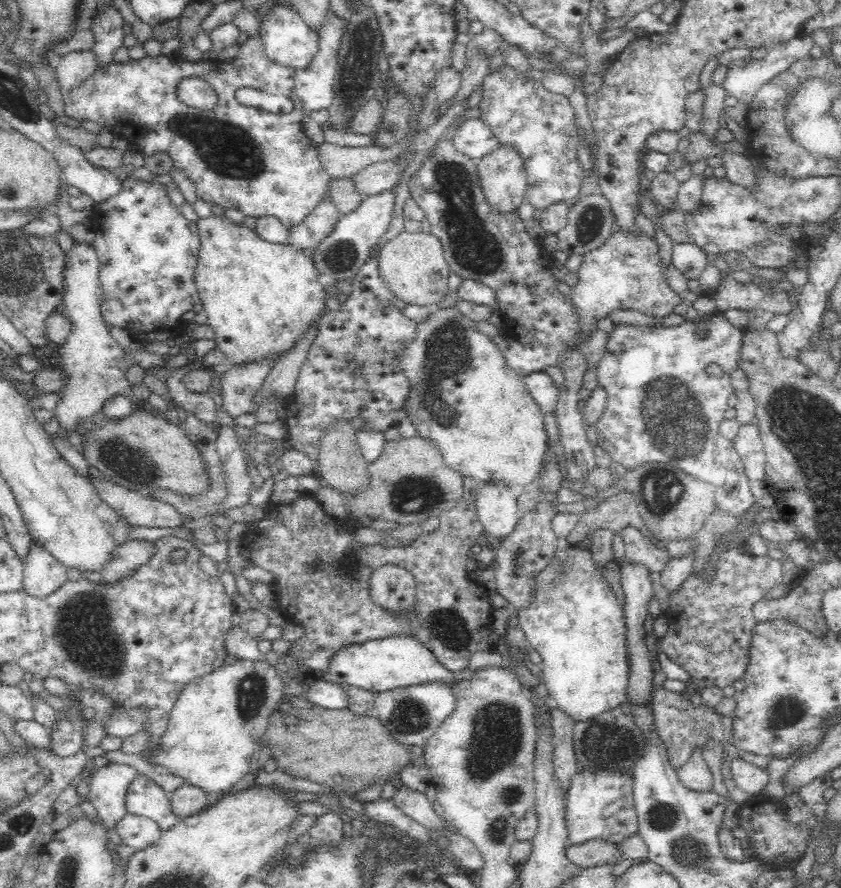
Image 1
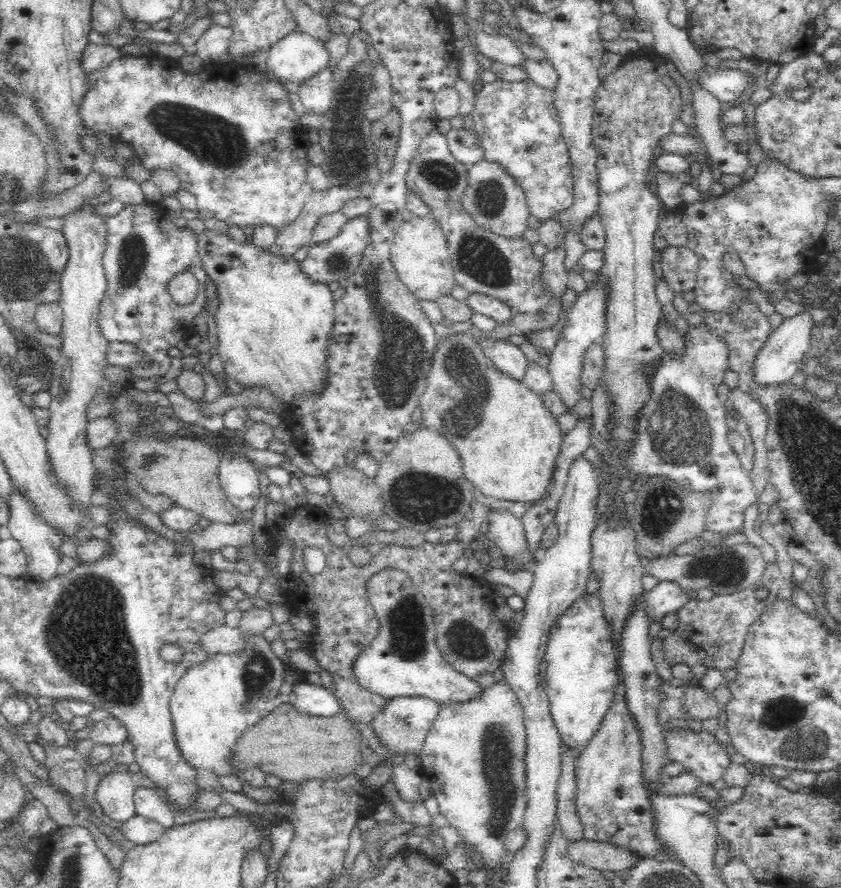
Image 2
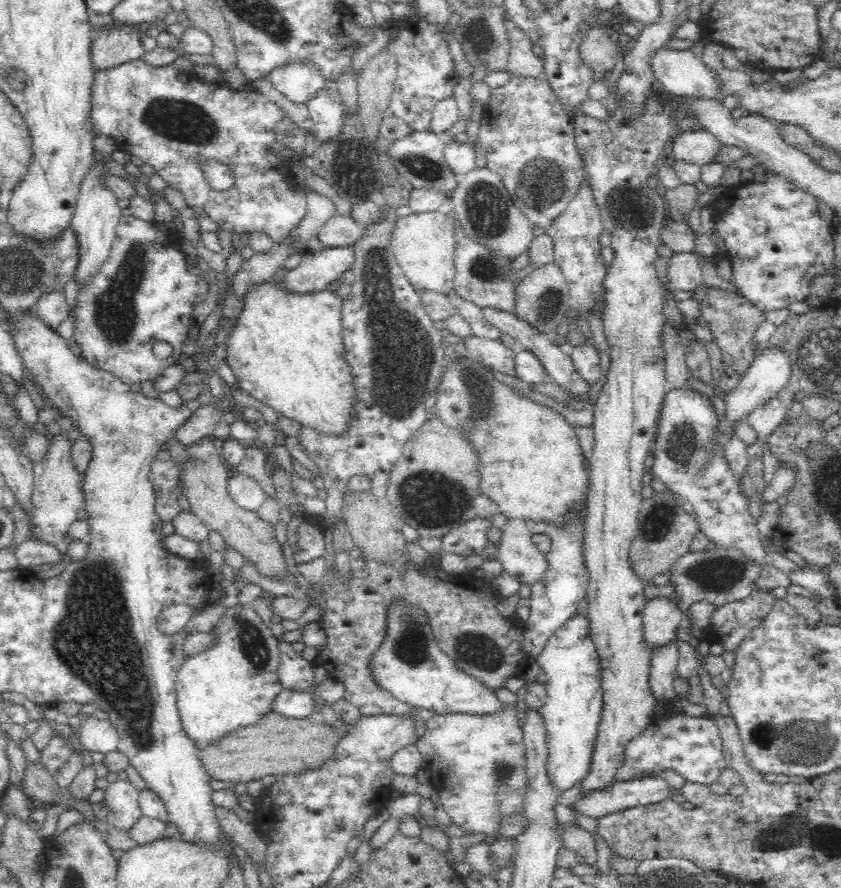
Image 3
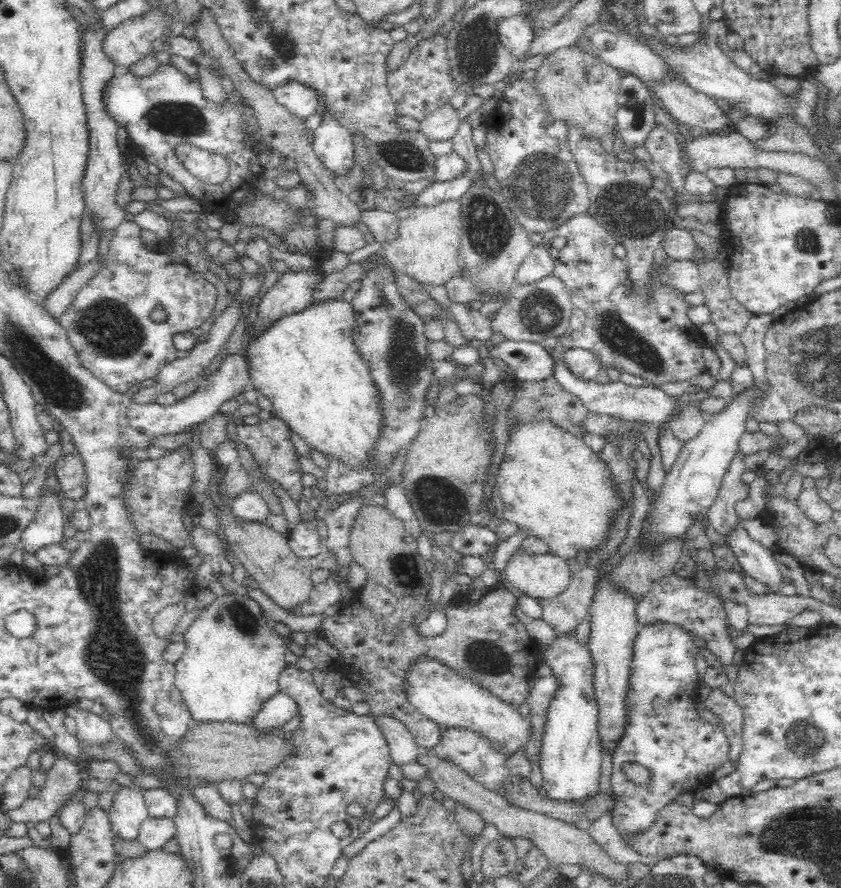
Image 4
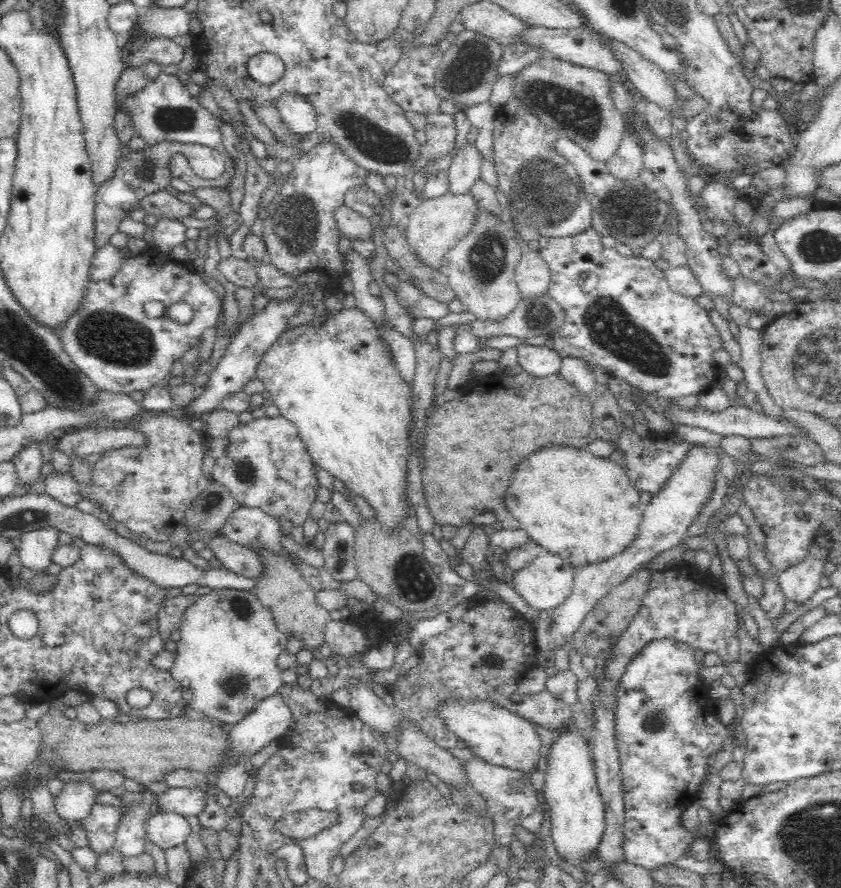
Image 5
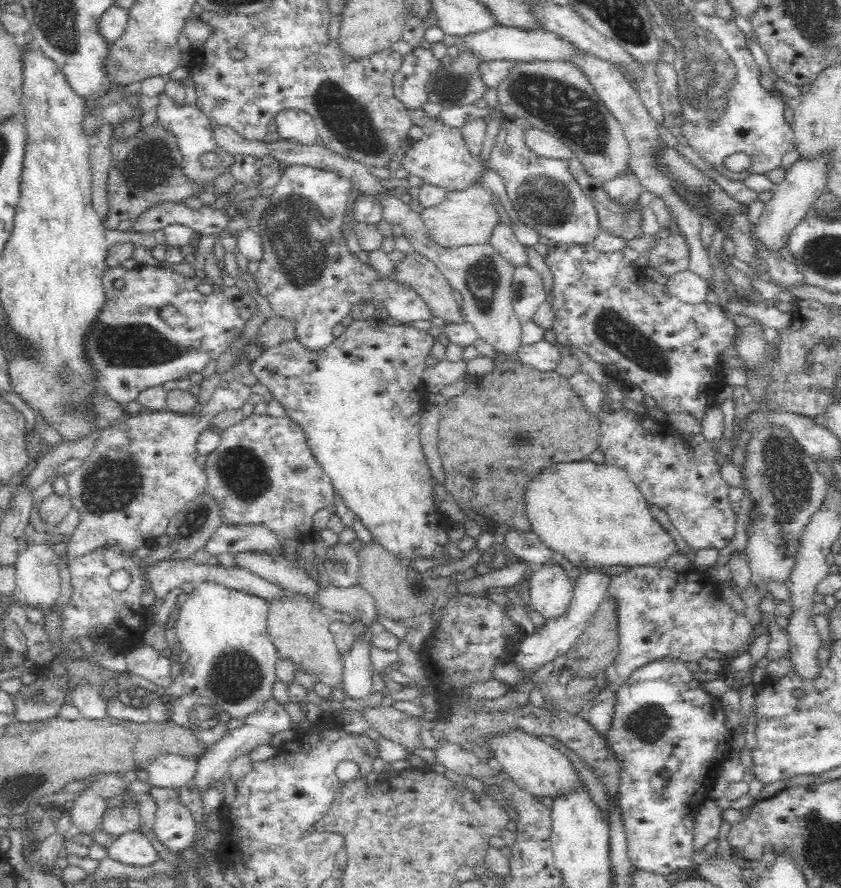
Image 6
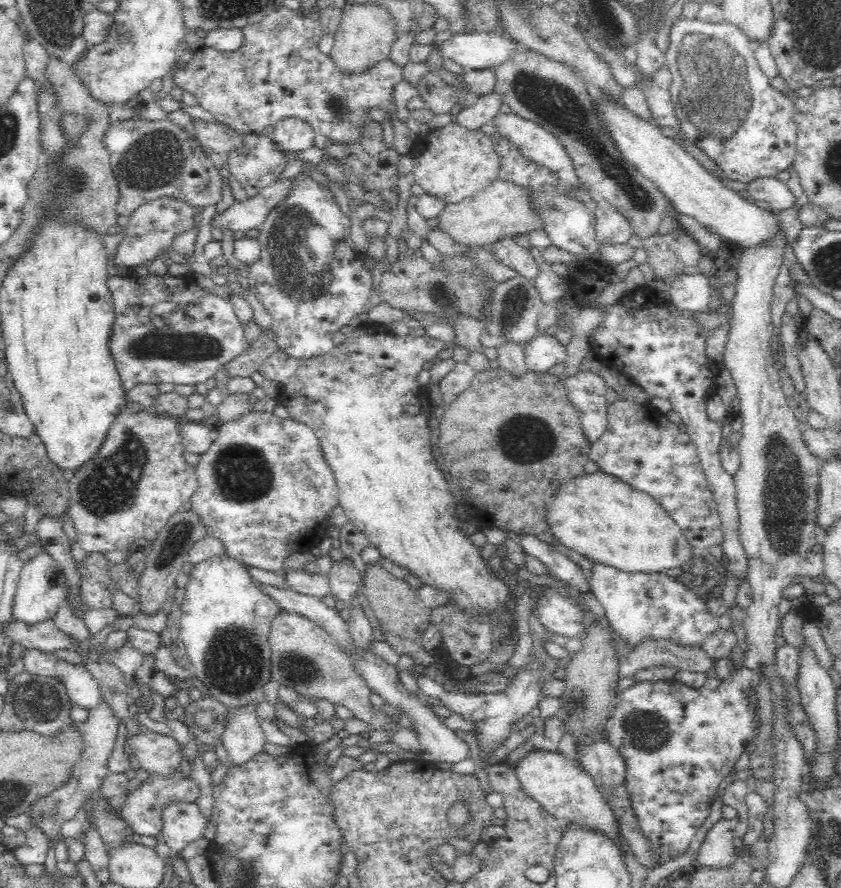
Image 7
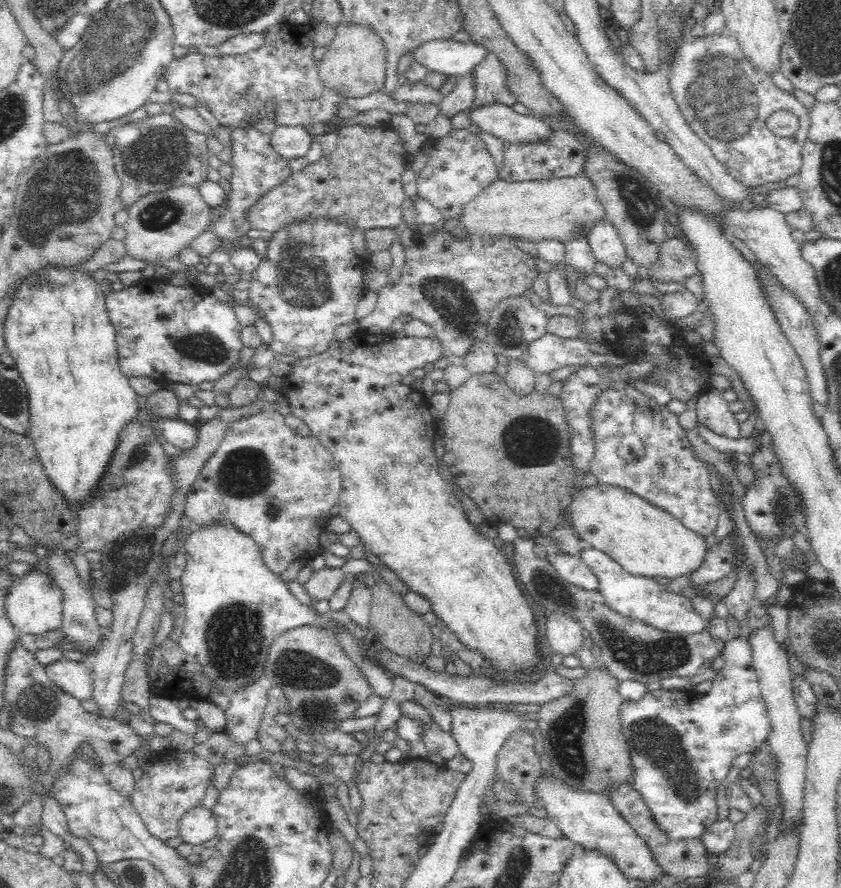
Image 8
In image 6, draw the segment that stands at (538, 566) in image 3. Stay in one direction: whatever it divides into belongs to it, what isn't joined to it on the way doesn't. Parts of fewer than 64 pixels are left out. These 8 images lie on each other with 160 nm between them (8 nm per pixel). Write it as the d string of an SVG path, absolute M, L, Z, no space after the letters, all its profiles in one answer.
M544 564L532 571L527 580L530 603L546 621L565 618L570 611L570 602L574 596L573 580L562 566Z

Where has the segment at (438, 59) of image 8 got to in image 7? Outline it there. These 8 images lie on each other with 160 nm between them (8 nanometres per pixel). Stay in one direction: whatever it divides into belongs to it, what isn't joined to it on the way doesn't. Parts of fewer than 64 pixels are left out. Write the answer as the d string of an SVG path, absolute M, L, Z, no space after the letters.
M491 32L452 34L443 42L436 42L434 48L443 60L450 60L462 69L480 70L502 64L518 45L516 41Z

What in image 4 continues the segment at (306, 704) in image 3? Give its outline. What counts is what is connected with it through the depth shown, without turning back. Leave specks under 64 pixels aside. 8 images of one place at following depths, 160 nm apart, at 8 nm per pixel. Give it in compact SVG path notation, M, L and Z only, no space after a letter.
M278 692L262 704L249 724L260 734L270 734L274 730L281 729L294 716L299 716L298 705L286 694Z

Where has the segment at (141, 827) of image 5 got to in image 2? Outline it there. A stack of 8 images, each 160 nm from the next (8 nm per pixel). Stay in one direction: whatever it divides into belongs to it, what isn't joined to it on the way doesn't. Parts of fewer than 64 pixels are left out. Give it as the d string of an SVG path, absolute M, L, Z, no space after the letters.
M114 771L102 776L95 790L96 802L104 815L116 820L120 825L136 815L134 792L137 786L130 772Z

